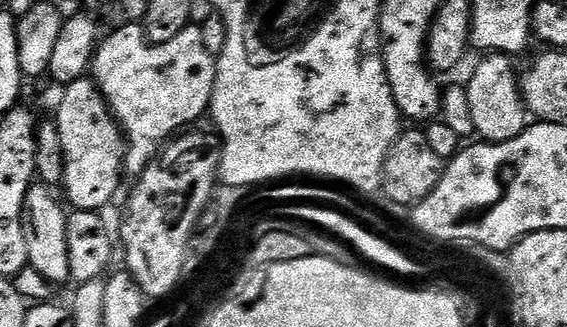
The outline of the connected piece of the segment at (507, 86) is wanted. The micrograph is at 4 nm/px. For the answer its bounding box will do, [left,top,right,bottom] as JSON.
[464,55,528,143]

